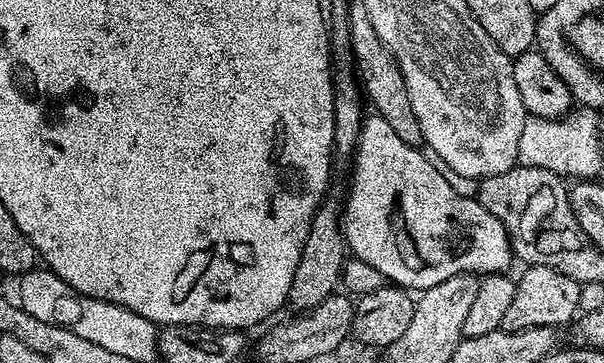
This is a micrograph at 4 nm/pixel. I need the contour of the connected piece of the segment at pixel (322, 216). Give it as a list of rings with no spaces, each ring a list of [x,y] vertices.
[[[332,197],[324,198],[322,205],[315,211],[309,225],[309,237],[301,249],[301,261],[297,261],[297,273],[293,273],[293,285],[287,294],[287,303],[295,306],[296,312],[311,311],[321,305],[330,295],[336,294],[340,286],[345,264],[345,240],[343,238],[343,221],[341,203]]]

